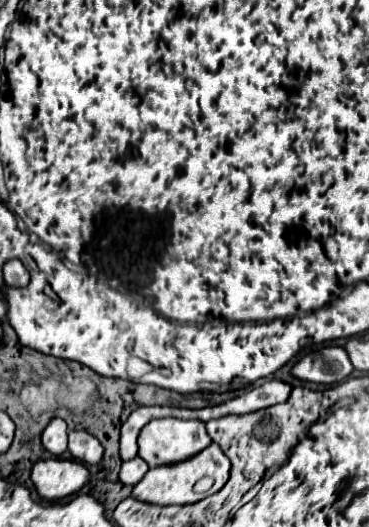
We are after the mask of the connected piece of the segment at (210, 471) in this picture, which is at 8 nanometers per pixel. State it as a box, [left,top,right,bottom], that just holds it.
[133,443,231,505]

